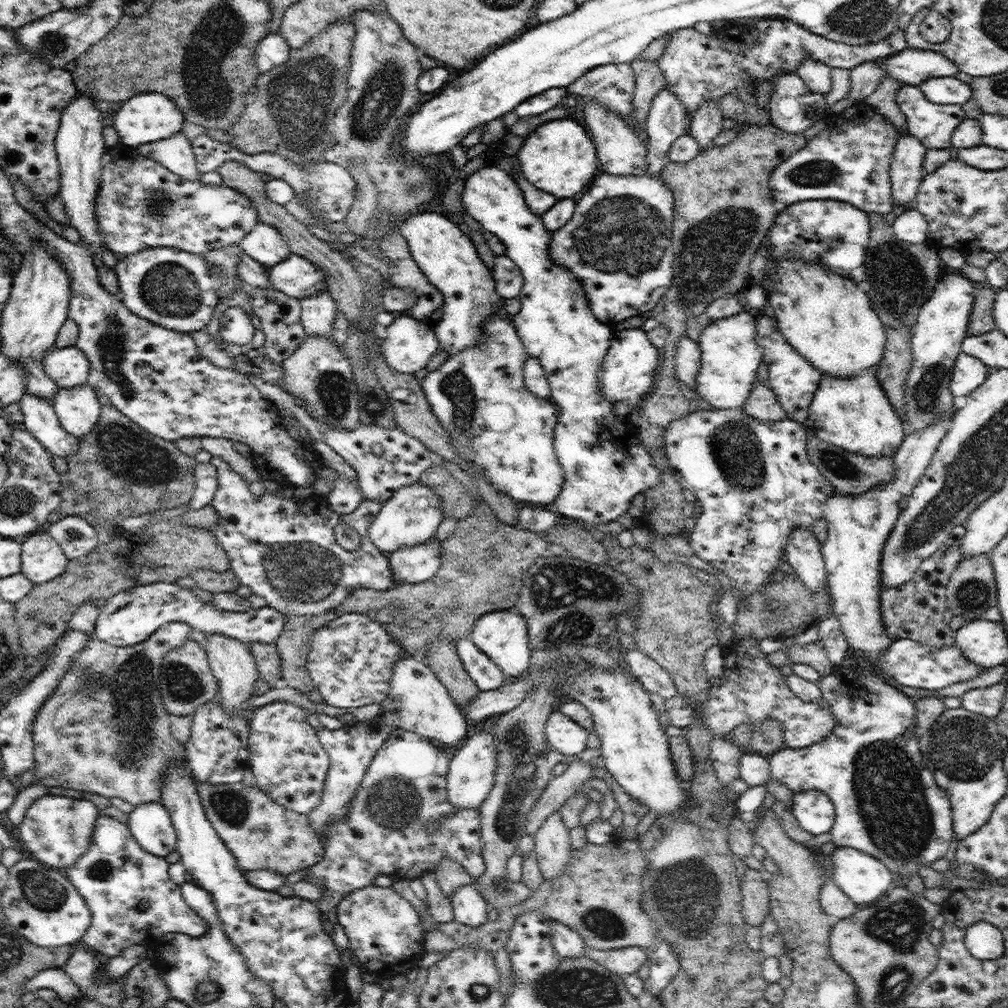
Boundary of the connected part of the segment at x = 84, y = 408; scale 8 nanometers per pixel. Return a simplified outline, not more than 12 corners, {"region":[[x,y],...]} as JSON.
{"region":[[87,383],[51,401],[62,428],[86,436],[101,404]]}

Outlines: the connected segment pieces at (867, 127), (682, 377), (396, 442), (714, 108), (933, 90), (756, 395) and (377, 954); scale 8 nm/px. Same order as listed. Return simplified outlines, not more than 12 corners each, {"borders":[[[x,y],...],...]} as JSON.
{"borders":[[[865,105],[774,168],[787,205],[849,202],[891,217],[900,135]],[[684,333],[675,360],[676,378],[696,390],[699,343]],[[314,421],[368,500],[390,500],[443,460],[397,426]],[[718,100],[702,103],[689,135],[700,150],[714,146],[723,130]],[[934,77],[919,85],[927,100],[962,105],[973,98],[958,77]],[[757,382],[743,407],[757,421],[787,418],[768,382]],[[391,886],[339,902],[362,972],[406,975],[425,953],[419,914]]]}

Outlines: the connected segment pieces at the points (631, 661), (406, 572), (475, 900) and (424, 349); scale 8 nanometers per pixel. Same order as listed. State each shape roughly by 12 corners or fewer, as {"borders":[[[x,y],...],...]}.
{"borders":[[[639,649],[619,650],[645,690],[672,698],[676,685]],[[432,537],[387,555],[394,583],[422,583],[441,563]],[[474,884],[451,896],[455,921],[476,928],[487,920],[487,902]],[[401,313],[386,327],[381,353],[414,375],[439,346],[433,329]]]}

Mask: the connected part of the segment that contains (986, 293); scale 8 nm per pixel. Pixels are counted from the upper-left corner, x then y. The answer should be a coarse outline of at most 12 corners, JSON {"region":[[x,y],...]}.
{"region":[[977,288],[967,336],[997,328],[997,291]]}

